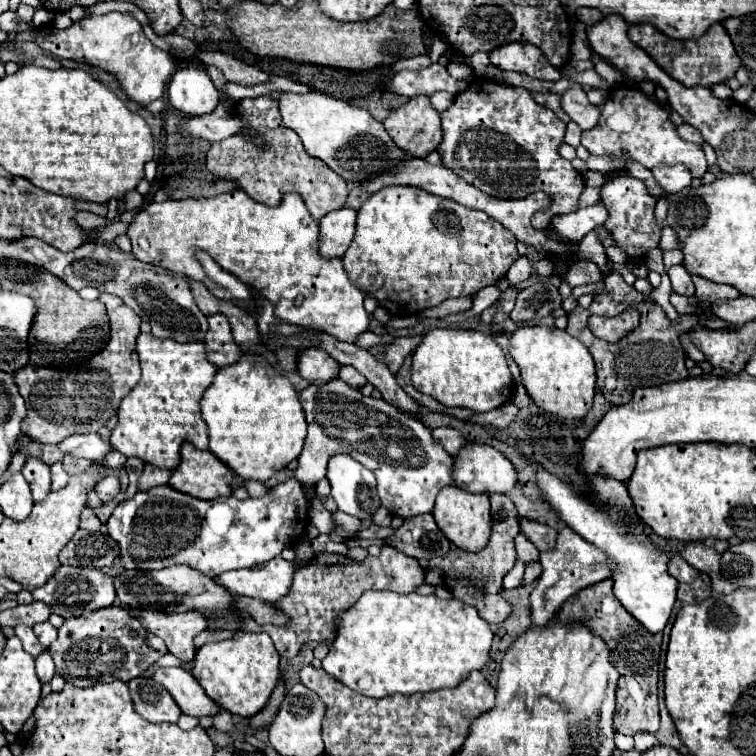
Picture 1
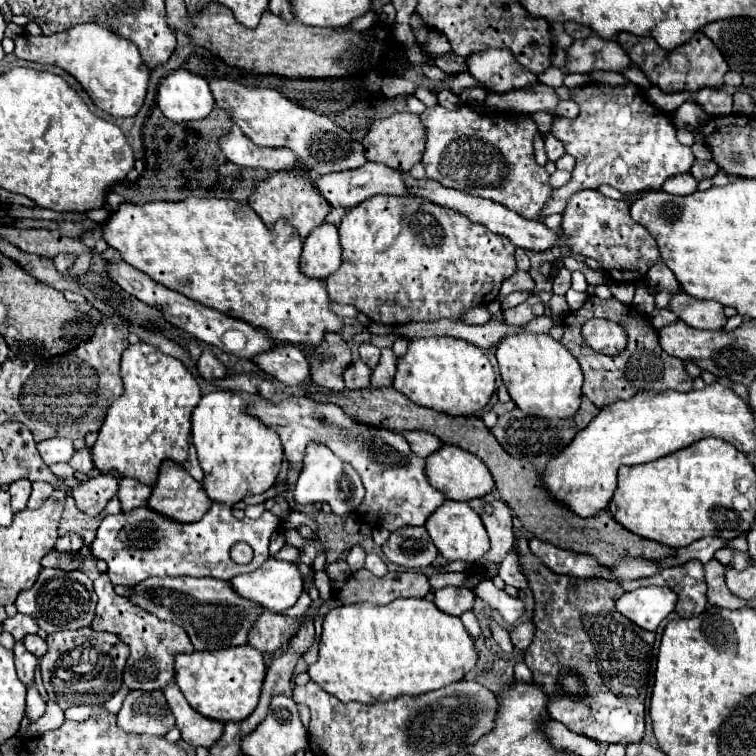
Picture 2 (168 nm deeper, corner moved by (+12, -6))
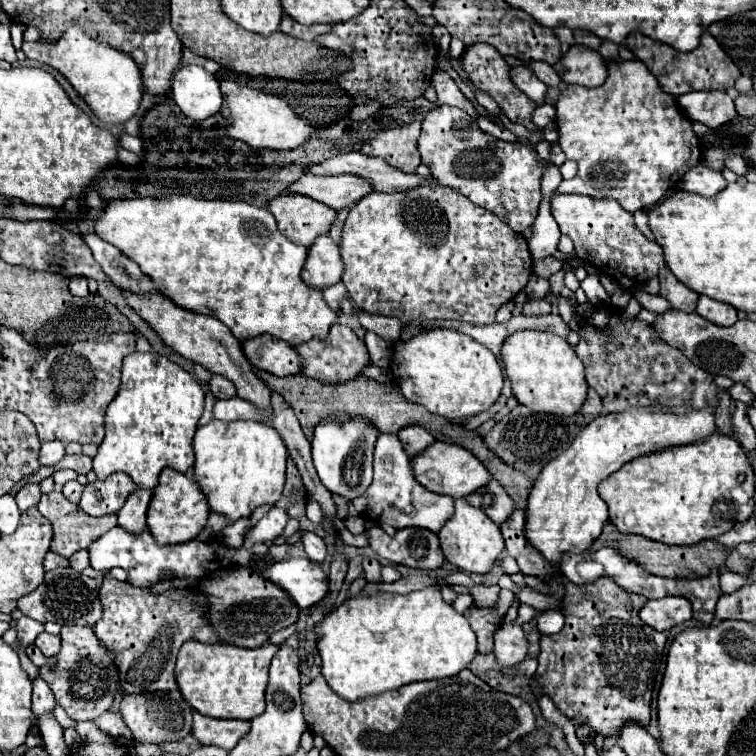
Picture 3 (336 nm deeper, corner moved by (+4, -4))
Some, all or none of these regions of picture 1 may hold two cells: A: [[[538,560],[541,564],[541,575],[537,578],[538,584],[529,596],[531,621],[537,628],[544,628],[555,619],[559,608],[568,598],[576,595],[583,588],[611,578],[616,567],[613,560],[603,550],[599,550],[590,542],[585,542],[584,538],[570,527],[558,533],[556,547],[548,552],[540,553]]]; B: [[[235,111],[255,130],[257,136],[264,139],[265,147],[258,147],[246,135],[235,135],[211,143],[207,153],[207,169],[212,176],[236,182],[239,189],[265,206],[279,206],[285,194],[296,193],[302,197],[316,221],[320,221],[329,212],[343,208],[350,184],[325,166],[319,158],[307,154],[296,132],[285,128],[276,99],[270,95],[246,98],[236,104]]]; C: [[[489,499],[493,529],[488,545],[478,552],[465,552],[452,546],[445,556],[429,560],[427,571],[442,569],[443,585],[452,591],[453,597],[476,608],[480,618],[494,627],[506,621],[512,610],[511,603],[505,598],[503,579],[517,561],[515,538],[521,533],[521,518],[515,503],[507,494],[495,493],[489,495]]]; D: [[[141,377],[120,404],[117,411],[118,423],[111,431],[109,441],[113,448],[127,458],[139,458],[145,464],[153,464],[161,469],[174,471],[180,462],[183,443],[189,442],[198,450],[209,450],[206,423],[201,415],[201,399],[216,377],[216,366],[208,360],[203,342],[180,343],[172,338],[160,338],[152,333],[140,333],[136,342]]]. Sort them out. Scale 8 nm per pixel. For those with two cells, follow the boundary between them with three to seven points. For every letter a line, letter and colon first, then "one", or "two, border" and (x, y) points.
A: one
B: one
C: one
D: one

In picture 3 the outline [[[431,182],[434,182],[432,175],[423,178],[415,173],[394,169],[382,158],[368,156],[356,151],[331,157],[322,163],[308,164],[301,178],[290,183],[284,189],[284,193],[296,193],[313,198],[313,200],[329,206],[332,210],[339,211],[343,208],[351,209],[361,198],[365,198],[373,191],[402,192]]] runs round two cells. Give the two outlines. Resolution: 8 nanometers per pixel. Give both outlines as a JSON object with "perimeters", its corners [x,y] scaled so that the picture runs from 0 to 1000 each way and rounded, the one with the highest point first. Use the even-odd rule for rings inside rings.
{"perimeters":[[[[476,200],[450,204],[426,216],[407,217],[403,228],[419,233],[467,230],[485,237],[495,254],[507,255],[532,254],[574,241],[571,231],[560,235],[549,229],[521,224],[505,209],[478,204]]],[[[403,228],[394,238],[384,242],[376,255],[392,255],[414,262],[439,278],[464,276],[471,269],[492,255],[491,242],[467,230],[419,233]]]]}

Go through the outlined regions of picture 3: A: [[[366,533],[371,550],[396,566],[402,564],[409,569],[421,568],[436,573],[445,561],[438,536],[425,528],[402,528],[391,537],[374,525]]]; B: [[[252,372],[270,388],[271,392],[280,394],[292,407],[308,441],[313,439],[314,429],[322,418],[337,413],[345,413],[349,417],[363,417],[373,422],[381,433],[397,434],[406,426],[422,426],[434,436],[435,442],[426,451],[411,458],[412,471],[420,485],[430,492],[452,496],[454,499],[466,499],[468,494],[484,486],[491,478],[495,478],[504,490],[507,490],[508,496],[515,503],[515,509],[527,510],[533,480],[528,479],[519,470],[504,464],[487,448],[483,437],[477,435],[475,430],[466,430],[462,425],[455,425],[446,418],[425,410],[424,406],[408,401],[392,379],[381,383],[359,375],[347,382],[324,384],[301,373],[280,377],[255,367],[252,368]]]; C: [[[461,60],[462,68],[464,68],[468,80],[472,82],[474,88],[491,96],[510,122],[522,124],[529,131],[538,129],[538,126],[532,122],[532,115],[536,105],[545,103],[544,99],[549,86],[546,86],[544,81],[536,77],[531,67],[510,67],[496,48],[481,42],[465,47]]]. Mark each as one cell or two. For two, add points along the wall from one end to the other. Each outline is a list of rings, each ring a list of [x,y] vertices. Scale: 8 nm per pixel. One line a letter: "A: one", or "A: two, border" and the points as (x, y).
A: one
B: two, border (435, 441), (442, 440), (457, 443), (468, 449), (492, 477)
C: two, border (511, 67), (511, 80), (536, 104)

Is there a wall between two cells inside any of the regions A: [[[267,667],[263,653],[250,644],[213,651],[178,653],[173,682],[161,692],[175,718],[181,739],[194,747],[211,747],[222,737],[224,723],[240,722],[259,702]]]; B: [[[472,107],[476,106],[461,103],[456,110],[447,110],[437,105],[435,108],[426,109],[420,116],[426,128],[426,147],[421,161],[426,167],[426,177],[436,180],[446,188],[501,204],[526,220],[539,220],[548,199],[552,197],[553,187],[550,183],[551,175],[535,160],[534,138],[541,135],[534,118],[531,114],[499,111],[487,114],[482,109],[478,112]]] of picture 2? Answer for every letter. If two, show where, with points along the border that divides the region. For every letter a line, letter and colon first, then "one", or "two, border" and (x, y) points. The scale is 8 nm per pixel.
A: two, border (174, 681), (183, 697), (195, 709), (203, 715), (218, 719), (223, 723)
B: one

